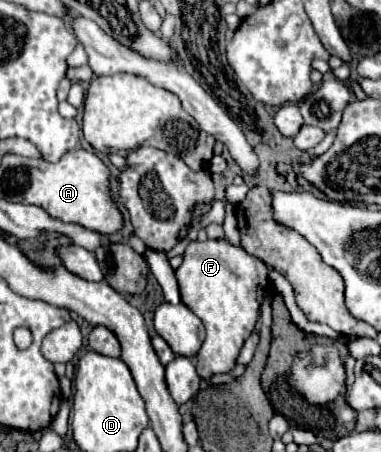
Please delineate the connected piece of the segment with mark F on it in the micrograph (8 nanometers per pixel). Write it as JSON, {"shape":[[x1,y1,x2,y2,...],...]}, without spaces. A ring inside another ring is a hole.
{"shape":[[223,237,223,239,191,241,183,253,183,263,175,271,175,275,177,275,177,283,181,291,181,301,203,321,205,331,207,331,207,337,197,353,197,373,203,379,209,379,215,373,227,373,229,369,235,367,235,359,239,355,243,341,255,329,263,289,269,285,269,279,267,279,269,267,259,257,247,253,241,245,233,245]]}

